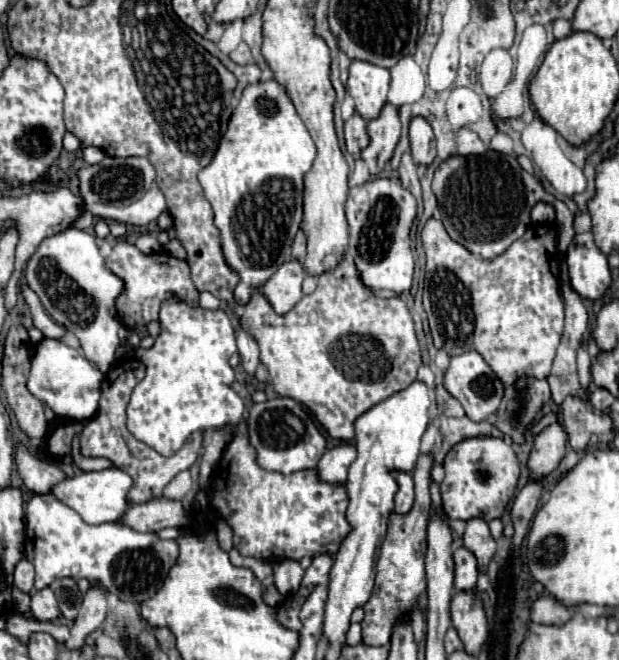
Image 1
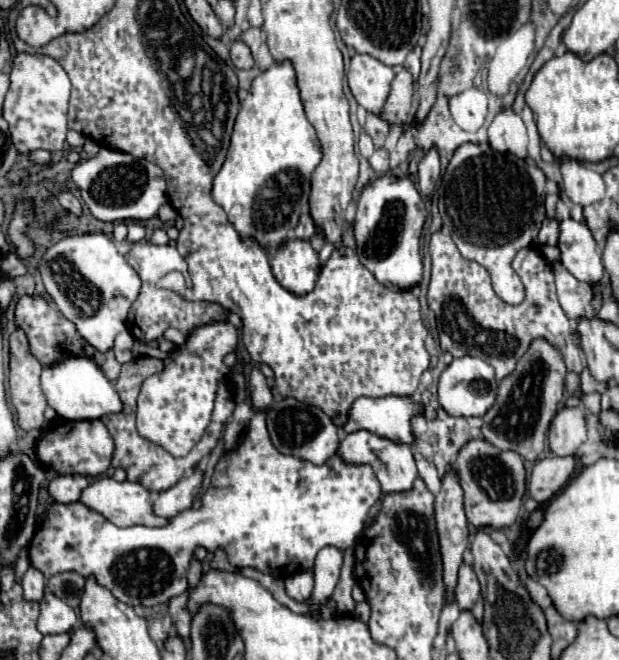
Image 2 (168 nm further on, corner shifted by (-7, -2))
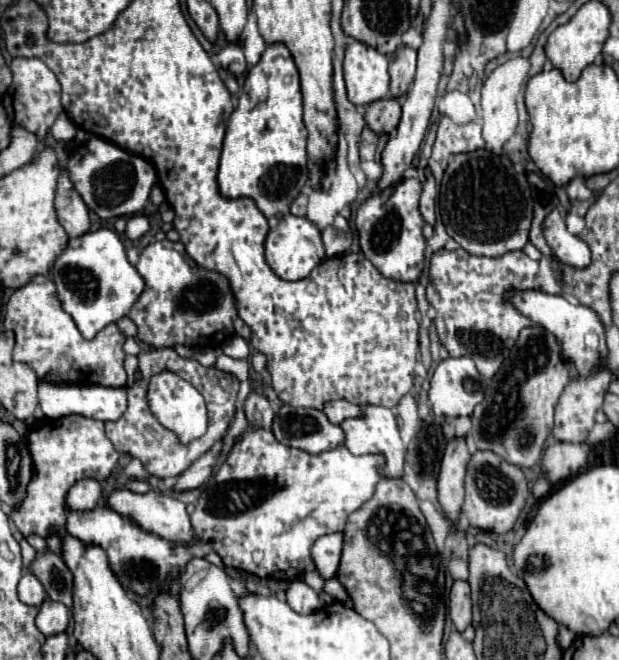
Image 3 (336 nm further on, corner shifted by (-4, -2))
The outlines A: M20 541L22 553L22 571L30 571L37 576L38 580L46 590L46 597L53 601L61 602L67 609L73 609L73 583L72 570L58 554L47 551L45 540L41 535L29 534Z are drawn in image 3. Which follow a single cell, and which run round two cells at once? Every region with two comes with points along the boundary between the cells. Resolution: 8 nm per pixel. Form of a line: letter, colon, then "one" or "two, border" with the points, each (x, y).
A: two, border (25, 538), (36, 551), (36, 555), (29, 566), (30, 570)

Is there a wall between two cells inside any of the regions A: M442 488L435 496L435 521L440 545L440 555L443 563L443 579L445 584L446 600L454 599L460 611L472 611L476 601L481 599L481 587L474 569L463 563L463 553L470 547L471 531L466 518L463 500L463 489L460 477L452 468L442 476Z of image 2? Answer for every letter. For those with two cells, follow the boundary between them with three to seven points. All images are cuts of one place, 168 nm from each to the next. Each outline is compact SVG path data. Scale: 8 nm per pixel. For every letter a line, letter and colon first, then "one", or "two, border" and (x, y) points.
A: two, border (462, 562), (457, 569), (453, 598)

